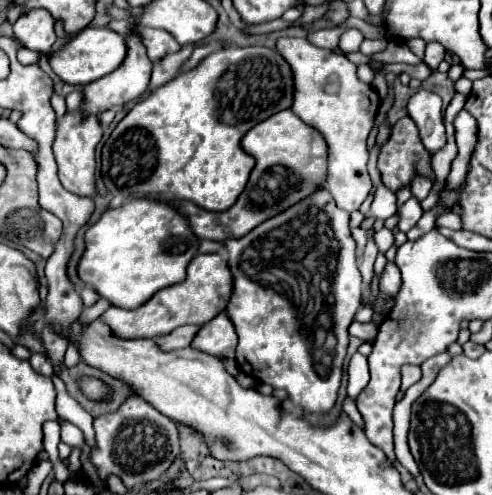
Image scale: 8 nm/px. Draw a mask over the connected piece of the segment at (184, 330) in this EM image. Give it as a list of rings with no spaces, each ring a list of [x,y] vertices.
[[[184,325],[174,329],[168,335],[162,335],[156,339],[156,343],[160,345],[160,349],[164,351],[172,351],[172,349],[184,349],[192,343],[192,339],[196,337],[196,333],[200,331],[200,325]]]

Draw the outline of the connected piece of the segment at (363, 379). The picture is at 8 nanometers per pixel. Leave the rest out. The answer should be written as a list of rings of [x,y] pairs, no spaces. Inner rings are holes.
[[[356,353],[350,359],[348,365],[348,395],[352,399],[356,399],[356,395],[362,391],[362,387],[370,381],[370,373],[368,373],[368,361],[364,355]]]

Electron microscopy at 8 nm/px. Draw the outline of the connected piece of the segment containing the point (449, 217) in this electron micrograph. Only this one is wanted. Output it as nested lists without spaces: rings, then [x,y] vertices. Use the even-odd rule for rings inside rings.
[[[444,213],[438,217],[436,225],[442,225],[442,227],[448,227],[454,231],[460,231],[462,229],[462,223],[460,223],[460,217],[456,213]]]

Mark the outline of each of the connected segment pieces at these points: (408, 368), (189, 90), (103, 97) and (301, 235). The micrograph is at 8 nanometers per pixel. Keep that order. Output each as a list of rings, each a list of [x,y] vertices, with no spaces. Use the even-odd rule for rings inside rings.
[[[404,365],[402,367],[402,391],[406,391],[410,385],[418,383],[422,377],[422,371],[418,365]]]
[[[228,47],[228,49],[222,49],[222,51],[216,51],[212,55],[208,55],[204,61],[200,61],[198,67],[190,69],[190,71],[182,71],[176,79],[172,79],[170,83],[154,89],[146,99],[138,101],[132,111],[116,125],[116,129],[112,131],[112,135],[108,137],[106,145],[102,147],[102,179],[106,183],[106,187],[112,191],[112,193],[120,193],[120,191],[126,191],[126,193],[152,193],[152,195],[170,195],[174,199],[186,199],[186,201],[192,201],[196,203],[198,207],[202,209],[208,209],[208,211],[224,211],[228,207],[234,205],[234,201],[238,199],[238,195],[244,191],[246,183],[248,183],[248,177],[250,177],[250,171],[254,169],[254,157],[248,155],[244,149],[242,149],[242,137],[254,127],[258,125],[260,121],[272,117],[274,113],[282,111],[282,109],[288,109],[292,105],[292,93],[294,93],[294,79],[292,79],[292,69],[288,67],[286,59],[282,55],[278,55],[276,49],[268,49],[268,47]],[[224,73],[226,73],[226,101],[224,101],[224,95],[222,95],[222,79],[224,79]]]
[[[128,35],[126,45],[128,45],[128,55],[126,55],[124,63],[116,71],[112,71],[110,75],[106,75],[106,77],[102,77],[98,81],[92,81],[90,85],[84,87],[84,91],[82,91],[82,95],[84,95],[82,117],[90,117],[90,115],[98,117],[106,109],[114,109],[114,107],[120,107],[120,105],[124,105],[128,101],[138,99],[148,89],[152,61],[148,59],[146,49],[144,49],[144,45],[140,43],[140,39],[136,35]]]
[[[326,189],[296,203],[288,211],[264,221],[240,239],[228,239],[228,265],[234,275],[234,293],[226,307],[238,333],[238,369],[274,389],[286,389],[304,411],[332,409],[342,379],[342,361],[348,347],[348,327],[360,309],[362,277],[356,265],[356,243],[348,227],[350,215],[336,207]]]

